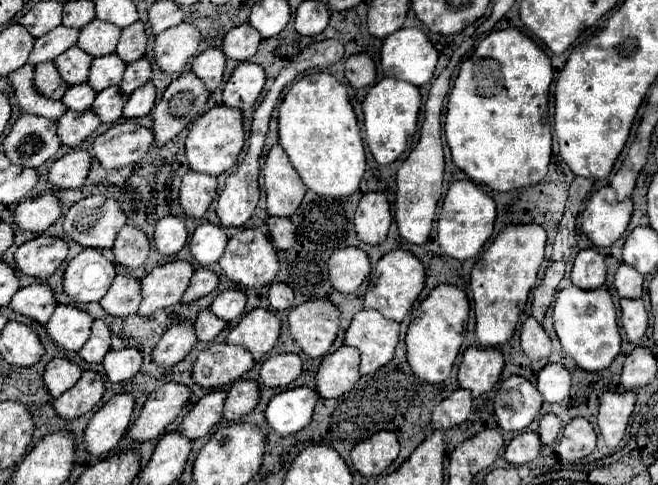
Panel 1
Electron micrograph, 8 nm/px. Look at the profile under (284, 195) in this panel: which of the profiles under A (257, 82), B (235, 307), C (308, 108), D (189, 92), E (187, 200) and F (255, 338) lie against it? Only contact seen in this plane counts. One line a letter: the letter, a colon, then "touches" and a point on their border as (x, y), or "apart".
A: apart
B: apart
C: touches (292, 165)
D: apart
E: apart
F: apart

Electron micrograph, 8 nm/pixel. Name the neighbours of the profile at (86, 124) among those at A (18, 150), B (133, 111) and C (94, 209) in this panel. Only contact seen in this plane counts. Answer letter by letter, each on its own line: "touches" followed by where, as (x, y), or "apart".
A: touches (58, 134)
B: apart
C: apart

